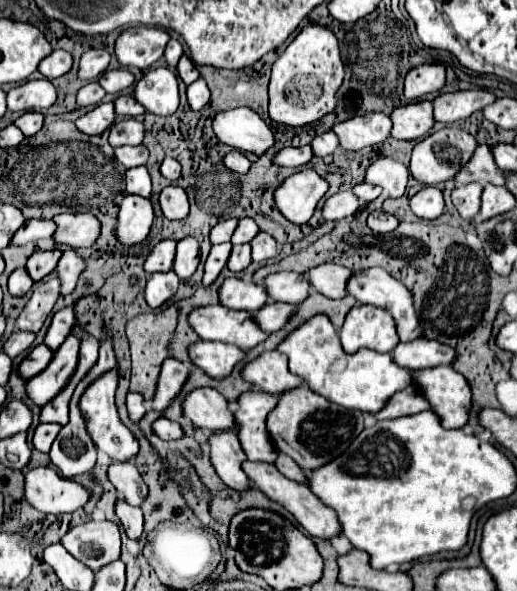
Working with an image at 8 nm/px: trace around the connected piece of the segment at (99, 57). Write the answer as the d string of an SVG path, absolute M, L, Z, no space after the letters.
M92 48L82 54L80 64L78 64L78 78L80 80L96 80L110 62L110 54L102 48Z

